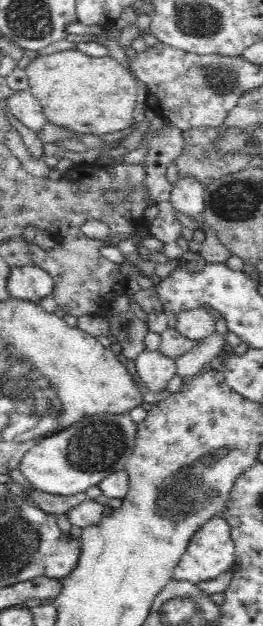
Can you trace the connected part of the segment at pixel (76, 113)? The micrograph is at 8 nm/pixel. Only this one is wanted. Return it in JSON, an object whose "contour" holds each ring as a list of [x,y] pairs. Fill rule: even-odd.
{"contour":[[[64,50],[36,55],[25,69],[29,91],[41,104],[48,122],[76,134],[102,136],[133,124],[138,87],[133,72],[110,56],[90,57],[81,51]]]}

